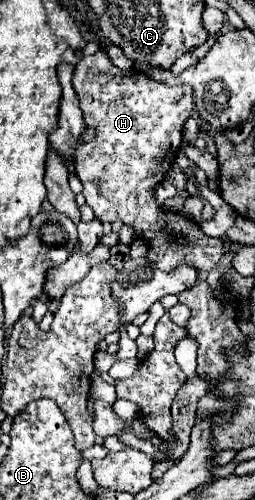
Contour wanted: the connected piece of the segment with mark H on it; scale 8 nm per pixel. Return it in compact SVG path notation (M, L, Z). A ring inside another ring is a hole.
M99 48L93 56L85 56L73 72L73 88L79 96L79 104L83 110L83 118L87 126L93 126L99 130L99 136L93 142L85 142L79 146L79 152L75 154L75 170L83 184L83 196L87 200L87 206L93 208L95 216L101 222L115 222L121 220L127 226L135 228L135 234L145 242L149 248L147 260L151 260L159 270L171 274L179 266L191 266L197 272L211 272L217 268L221 258L225 256L225 242L221 238L207 236L199 222L195 222L189 216L183 216L179 212L169 212L159 208L155 200L157 184L165 179L171 164L175 158L175 152L179 152L179 144L183 140L183 122L191 116L193 110L193 90L191 86L167 86L163 82L157 82L149 78L143 72L137 70L119 70L111 58L107 56L107 48ZM183 228L187 228L193 236L185 236ZM169 236L171 240L163 240Z

